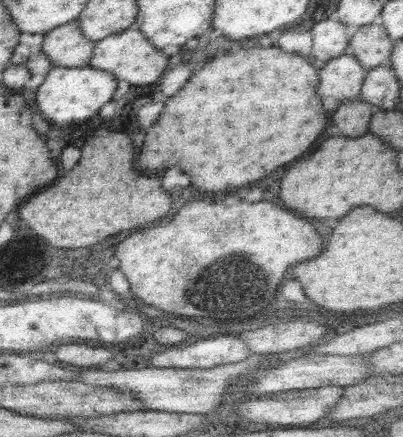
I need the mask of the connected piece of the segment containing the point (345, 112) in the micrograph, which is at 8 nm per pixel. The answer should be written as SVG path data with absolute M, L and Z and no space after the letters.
M361 97L342 101L336 109L332 121L346 137L358 137L364 135L369 129L369 123L373 116L373 105L366 103Z

